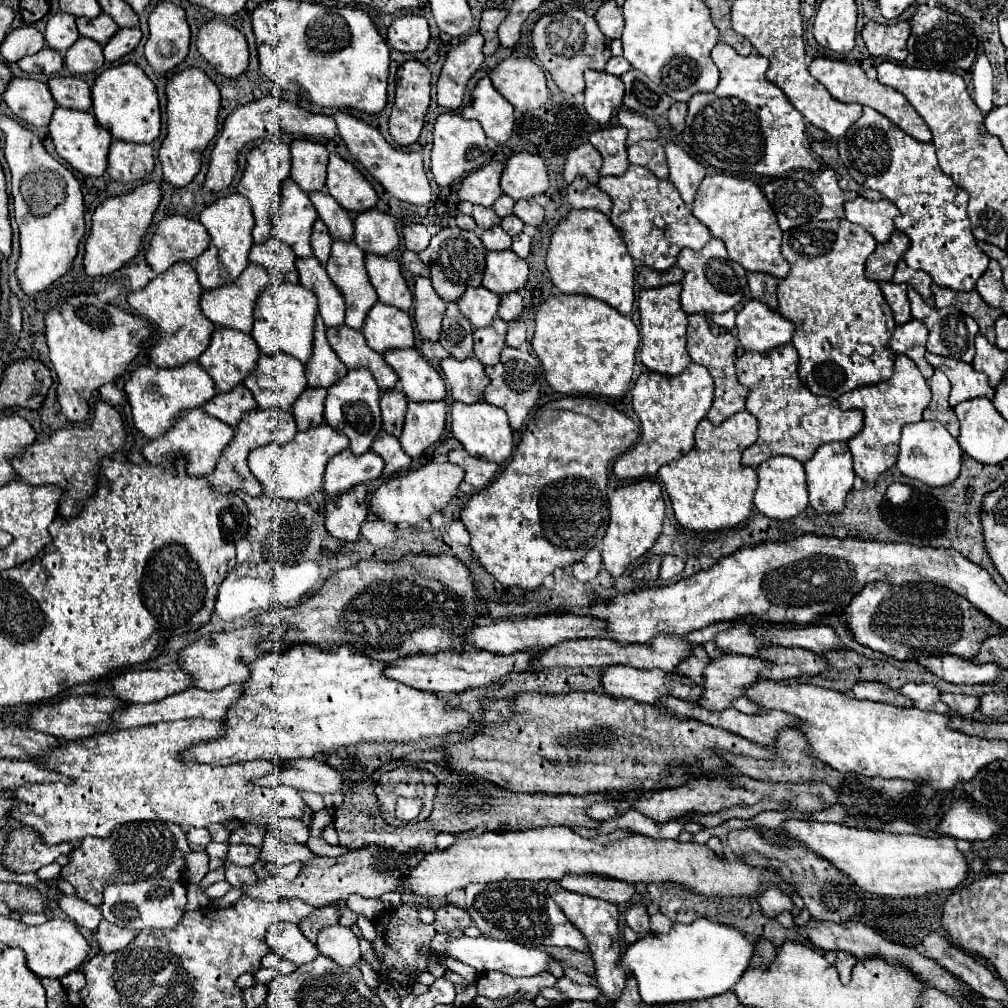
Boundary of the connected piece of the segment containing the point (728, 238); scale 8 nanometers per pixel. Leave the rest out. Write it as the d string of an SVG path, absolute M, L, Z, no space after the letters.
M722 173L706 175L698 187L692 213L710 229L712 237L724 241L728 249L728 259L740 263L746 271L768 273L776 279L784 279L788 275L790 265L780 253L782 231L778 227L776 215L762 189L750 179Z

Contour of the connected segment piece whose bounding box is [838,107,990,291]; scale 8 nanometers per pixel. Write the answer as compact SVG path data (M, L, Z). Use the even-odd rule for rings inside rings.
M864 107L864 115L838 139L838 153L848 173L860 185L880 191L898 207L900 215L894 219L894 225L910 239L910 249L904 253L906 265L926 271L936 285L956 291L974 289L990 259L978 249L970 231L966 217L968 193L942 173L932 143L912 139L890 119Z

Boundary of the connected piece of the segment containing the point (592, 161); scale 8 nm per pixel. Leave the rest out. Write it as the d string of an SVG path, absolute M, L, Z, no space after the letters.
M584 143L568 153L564 165L564 179L572 183L578 175L582 175L590 181L590 185L596 185L600 177L600 167L602 167L600 153L590 143Z

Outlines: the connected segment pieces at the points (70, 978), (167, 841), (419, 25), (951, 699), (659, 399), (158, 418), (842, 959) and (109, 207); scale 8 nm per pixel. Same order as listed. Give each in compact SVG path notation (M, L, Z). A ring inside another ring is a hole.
M74 971L74 973L68 973L66 977L60 979L60 983L66 987L66 989L72 989L72 991L80 991L84 987L84 973L82 971Z
M164 821L124 823L108 837L84 837L70 853L70 863L62 867L62 879L76 887L76 897L100 907L102 889L110 883L136 883L142 879L182 881L190 845L180 825Z
M412 15L394 21L386 33L386 41L392 49L400 53L424 51L430 41L430 29L424 17Z
M944 693L940 699L950 707L950 713L960 715L960 717L972 715L972 713L976 711L976 707L978 707L978 697L966 697L966 695Z
M690 363L680 375L668 377L658 373L642 373L632 389L632 405L642 423L642 435L634 449L624 453L614 463L614 475L618 479L646 479L658 473L666 463L672 463L686 455L694 445L694 431L706 417L714 397L714 383L708 369Z
M194 361L186 363L176 369L154 369L154 367L140 367L132 373L126 381L124 391L128 393L128 401L132 405L134 425L142 431L148 439L156 435L164 435L174 421L188 409L200 409L216 395L216 387L212 377Z
M838 951L836 955L838 955L838 959L836 959L836 969L838 969L840 981L842 981L842 983L848 983L848 981L850 981L850 971L852 971L854 965L856 965L856 957L852 957L852 955L846 953L846 951Z
M146 183L130 191L128 195L110 197L106 199L92 215L92 231L86 239L86 257L84 257L84 269L90 277L98 275L112 275L114 271L122 269L128 261L132 261L140 249L142 249L142 237L148 231L154 211L160 203L160 185L158 183Z

